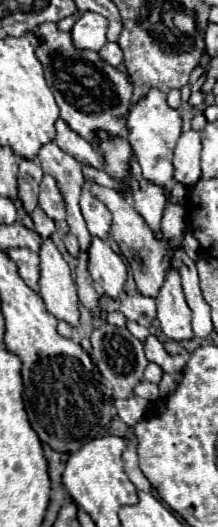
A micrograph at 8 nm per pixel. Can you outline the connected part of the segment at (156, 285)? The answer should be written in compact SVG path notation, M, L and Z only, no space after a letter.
M88 180L88 186L90 186L90 192L106 204L106 208L112 212L114 220L112 220L112 238L118 242L120 250L122 250L122 256L126 256L130 268L132 268L132 274L134 274L134 280L136 280L136 288L144 294L144 296L152 296L156 298L162 282L164 282L164 274L168 270L168 260L164 256L164 246L160 240L154 238L152 230L146 226L146 222L142 220L142 216L132 208L132 204L122 196L118 194L116 190L110 190L110 188L104 188L100 184L96 184L94 180Z

